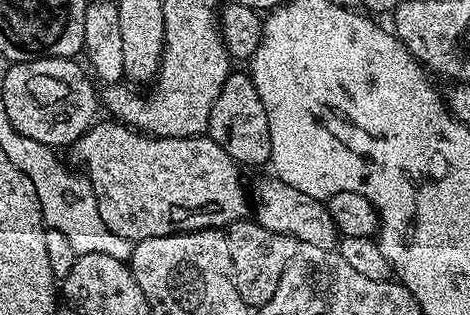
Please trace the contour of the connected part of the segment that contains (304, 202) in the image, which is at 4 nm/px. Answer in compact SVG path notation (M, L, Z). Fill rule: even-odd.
M277 177L262 179L258 188L252 191L252 215L261 225L272 229L272 233L284 233L297 239L299 243L316 245L316 249L335 250L340 243L340 232L332 221L330 208L323 200L308 197L308 193L300 193L300 189L292 189Z

